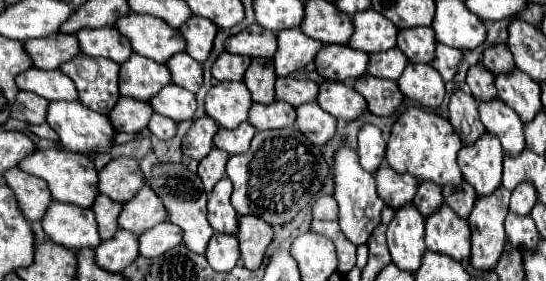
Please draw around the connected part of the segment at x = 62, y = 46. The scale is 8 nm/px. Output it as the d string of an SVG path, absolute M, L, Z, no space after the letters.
M52 34L52 38L32 38L24 42L24 50L40 70L56 70L60 64L72 60L78 50L74 34Z

